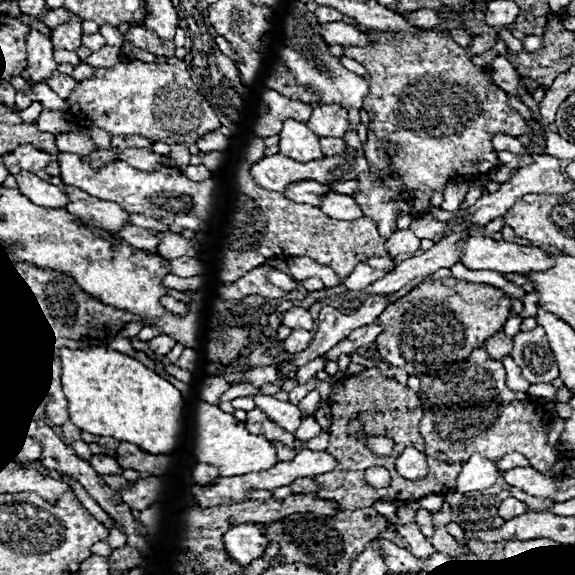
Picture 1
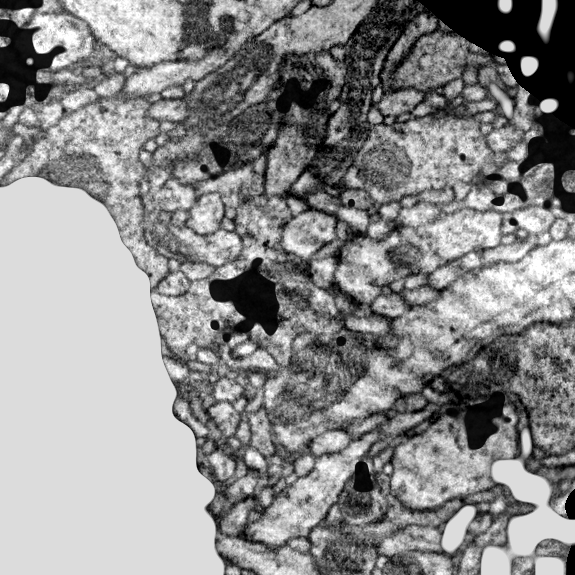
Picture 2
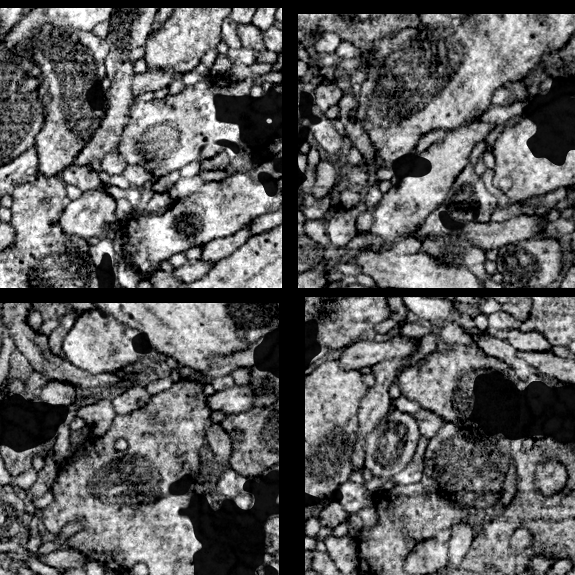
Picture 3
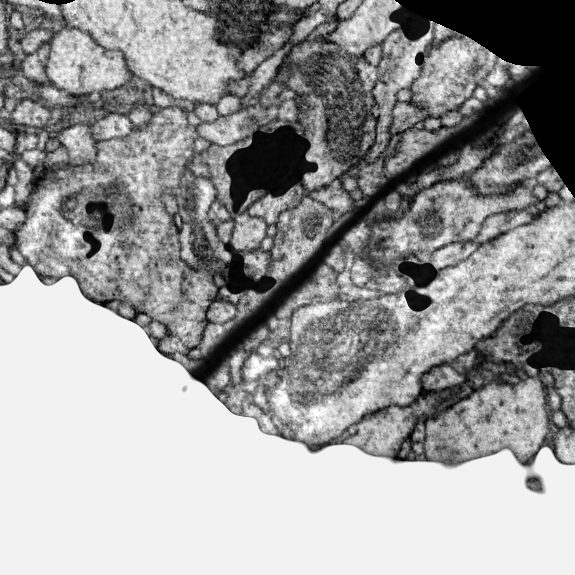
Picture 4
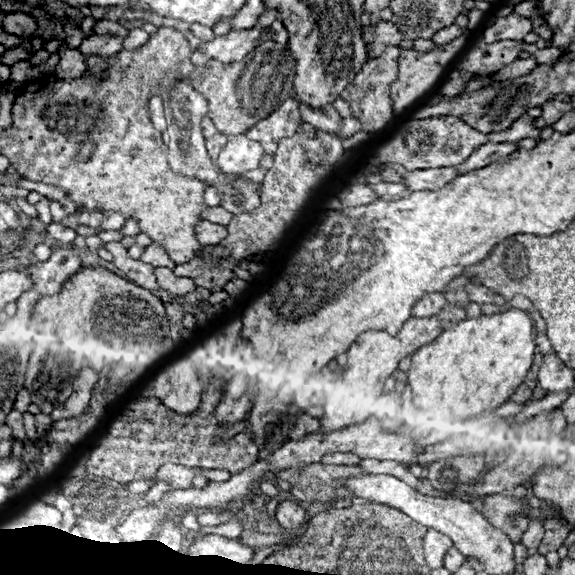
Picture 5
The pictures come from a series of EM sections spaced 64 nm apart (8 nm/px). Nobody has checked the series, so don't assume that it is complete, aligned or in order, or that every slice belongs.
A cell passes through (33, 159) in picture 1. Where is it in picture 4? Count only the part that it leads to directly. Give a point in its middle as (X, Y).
(552, 180)

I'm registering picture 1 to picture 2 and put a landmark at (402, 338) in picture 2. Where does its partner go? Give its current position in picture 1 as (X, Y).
(168, 281)

